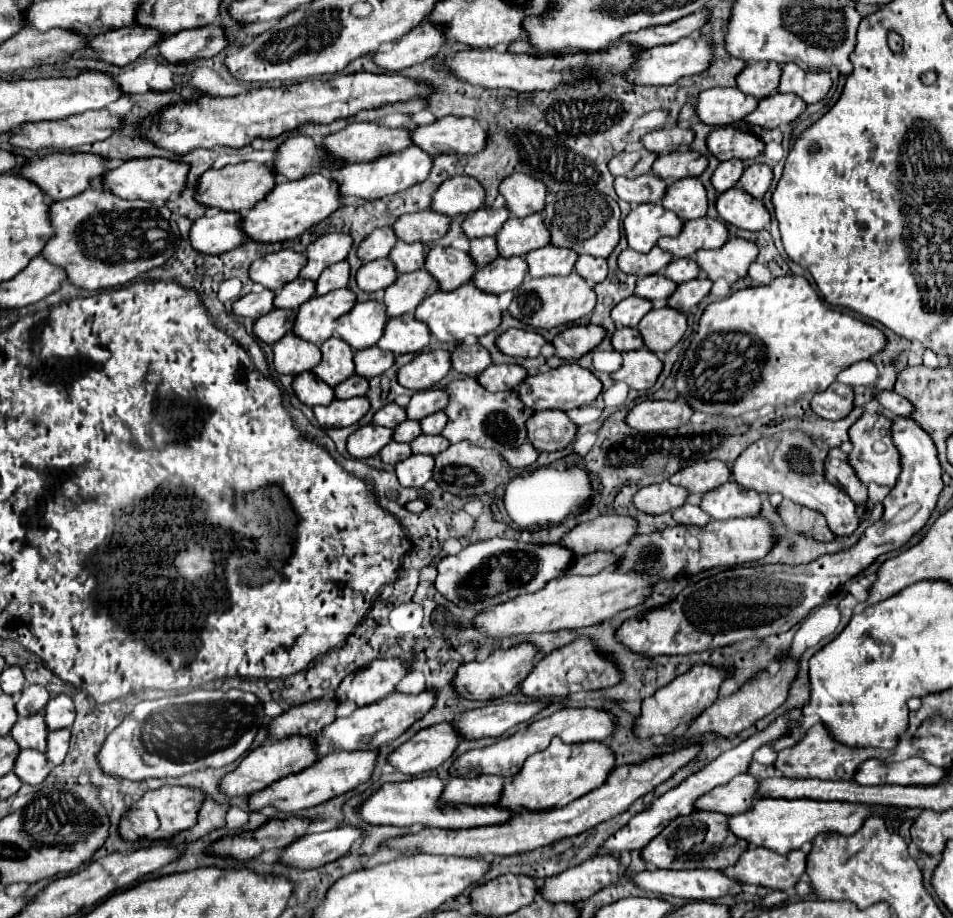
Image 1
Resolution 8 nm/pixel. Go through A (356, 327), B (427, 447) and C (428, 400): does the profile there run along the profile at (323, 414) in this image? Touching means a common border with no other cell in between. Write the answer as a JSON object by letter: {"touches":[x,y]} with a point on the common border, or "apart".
{"A":"apart","B":"apart","C":"apart"}

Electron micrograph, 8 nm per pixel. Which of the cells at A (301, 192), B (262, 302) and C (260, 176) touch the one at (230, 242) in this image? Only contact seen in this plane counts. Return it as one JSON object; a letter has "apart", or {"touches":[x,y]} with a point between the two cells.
{"A":{"touches":[243,228]},"B":"apart","C":{"touches":[227,210]}}

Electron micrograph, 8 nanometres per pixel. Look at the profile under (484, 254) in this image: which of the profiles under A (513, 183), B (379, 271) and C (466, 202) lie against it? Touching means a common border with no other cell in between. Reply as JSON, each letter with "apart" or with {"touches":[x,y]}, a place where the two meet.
{"A":"apart","B":"apart","C":"apart"}

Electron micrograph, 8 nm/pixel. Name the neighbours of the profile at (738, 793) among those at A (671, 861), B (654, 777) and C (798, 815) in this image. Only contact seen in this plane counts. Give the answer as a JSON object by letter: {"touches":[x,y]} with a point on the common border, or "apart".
{"A":{"touches":[713,811]},"B":"apart","C":{"touches":[746,810]}}

